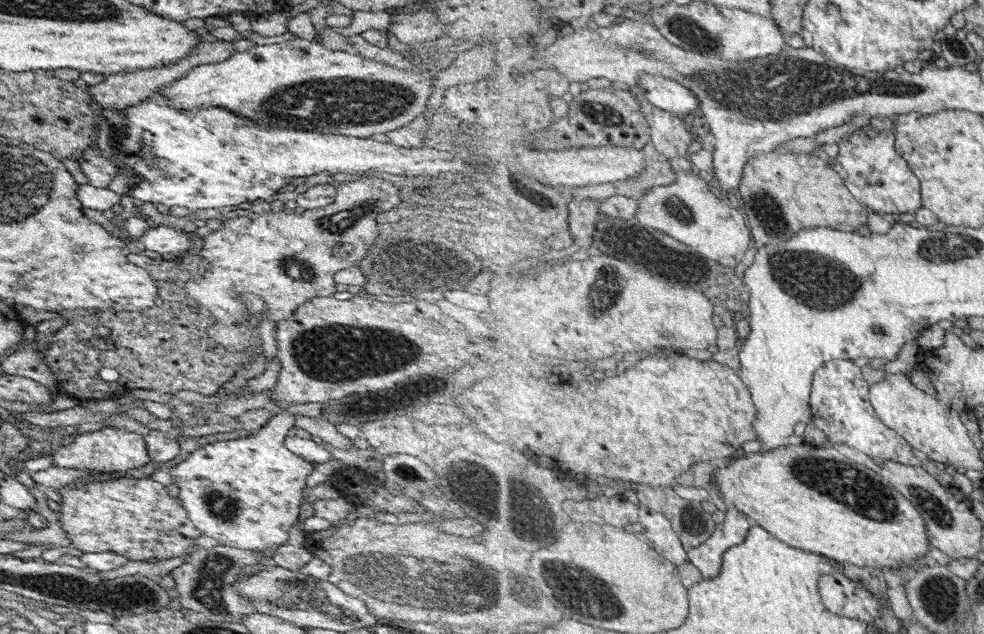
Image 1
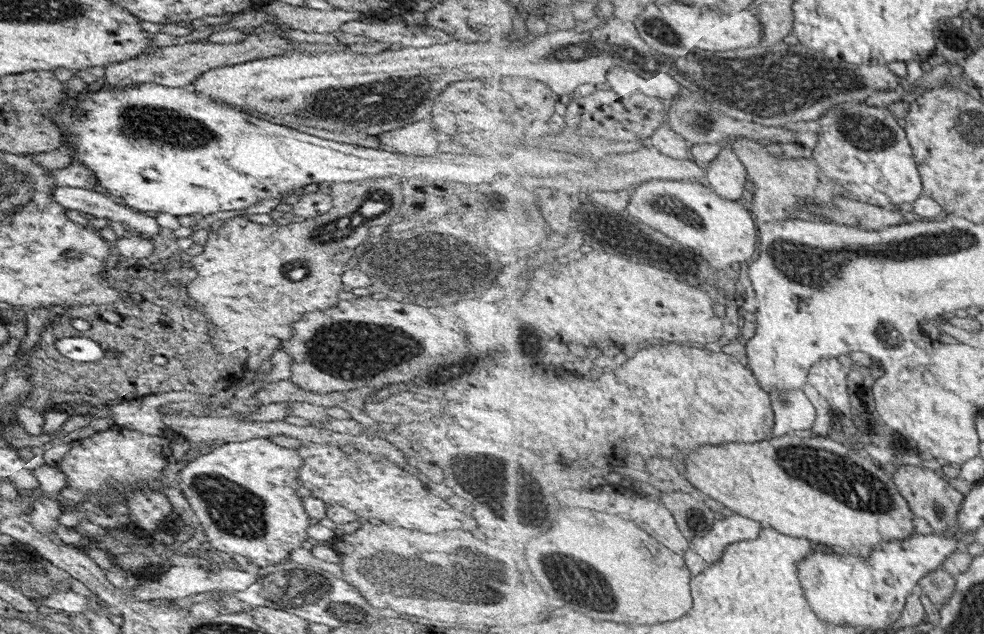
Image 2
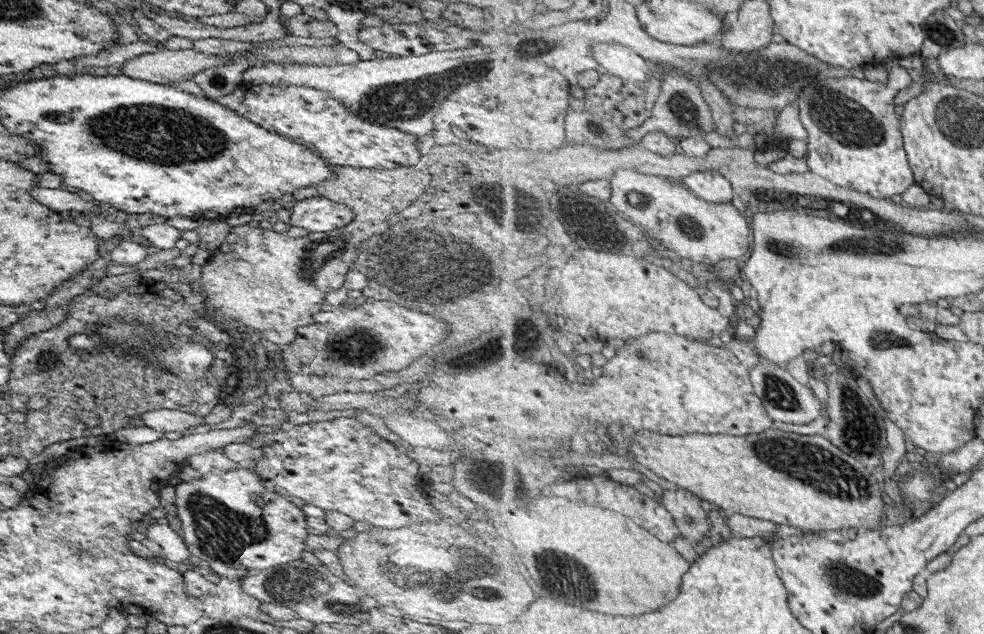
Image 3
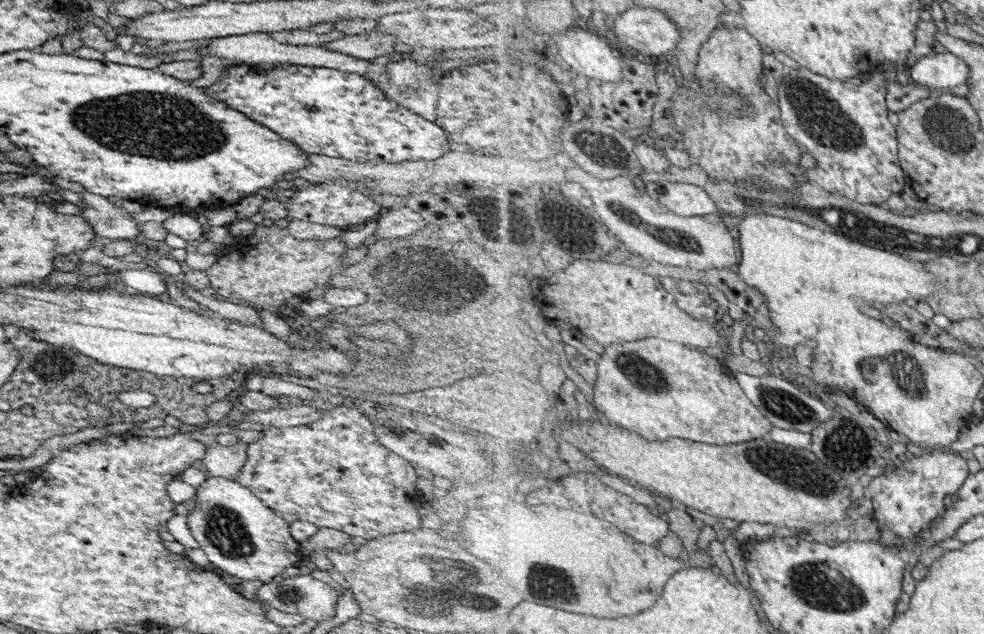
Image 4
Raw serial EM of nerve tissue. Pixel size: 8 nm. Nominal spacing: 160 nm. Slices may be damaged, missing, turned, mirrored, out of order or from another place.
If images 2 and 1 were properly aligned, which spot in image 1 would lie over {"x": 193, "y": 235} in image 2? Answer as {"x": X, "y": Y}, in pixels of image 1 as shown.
{"x": 201, "y": 230}

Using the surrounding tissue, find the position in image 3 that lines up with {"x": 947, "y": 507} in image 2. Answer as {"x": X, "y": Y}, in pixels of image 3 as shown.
{"x": 944, "y": 503}

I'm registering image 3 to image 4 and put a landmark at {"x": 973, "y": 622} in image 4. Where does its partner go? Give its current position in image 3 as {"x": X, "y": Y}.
{"x": 978, "y": 613}

